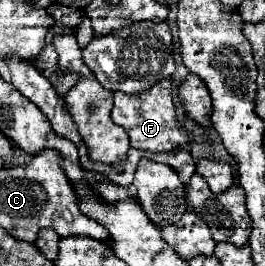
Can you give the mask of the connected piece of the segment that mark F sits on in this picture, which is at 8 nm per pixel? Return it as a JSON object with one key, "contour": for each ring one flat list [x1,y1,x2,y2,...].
{"contour":[[161,79,147,91,127,95,127,93,113,93,115,105,111,109,113,123,121,125,129,133,131,147,159,153,159,151,175,151,177,147,191,143,191,133,179,123,175,107,173,107,173,81]]}

